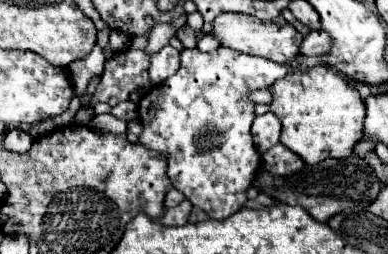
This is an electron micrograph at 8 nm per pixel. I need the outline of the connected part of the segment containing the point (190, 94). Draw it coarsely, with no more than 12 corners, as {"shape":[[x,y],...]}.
{"shape":[[184,49],[140,99],[140,145],[212,219],[260,167],[248,95],[278,65]]}

